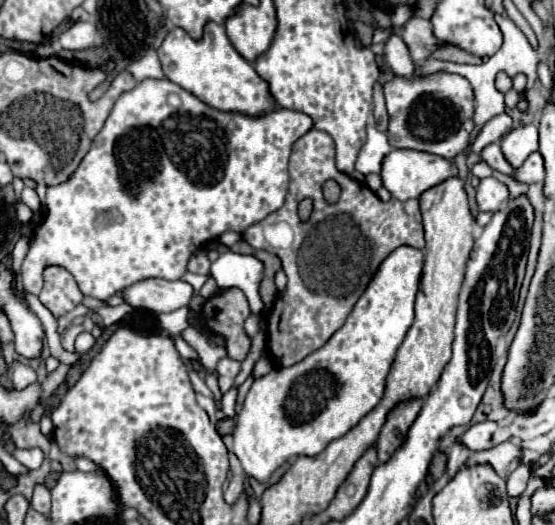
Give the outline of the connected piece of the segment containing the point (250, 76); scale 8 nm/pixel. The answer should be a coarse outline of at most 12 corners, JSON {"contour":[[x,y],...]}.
{"contour":[[223,25],[175,27],[157,55],[169,81],[213,109],[261,117],[269,85]]}

